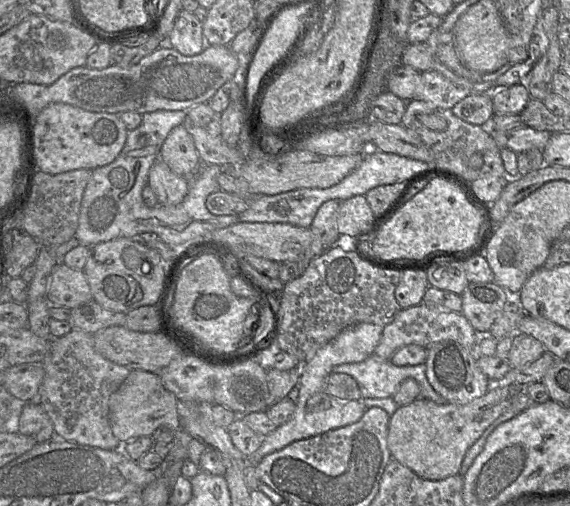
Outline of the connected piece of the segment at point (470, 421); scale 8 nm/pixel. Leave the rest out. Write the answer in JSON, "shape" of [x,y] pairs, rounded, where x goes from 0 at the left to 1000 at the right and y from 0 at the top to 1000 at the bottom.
{"shape":[[[865,759],[856,775],[819,798],[767,798],[732,787],[700,804],[684,822],[679,879],[686,905],[751,949],[775,949],[805,935],[823,883],[842,866],[856,842],[879,822],[914,773],[911,759]]]}

